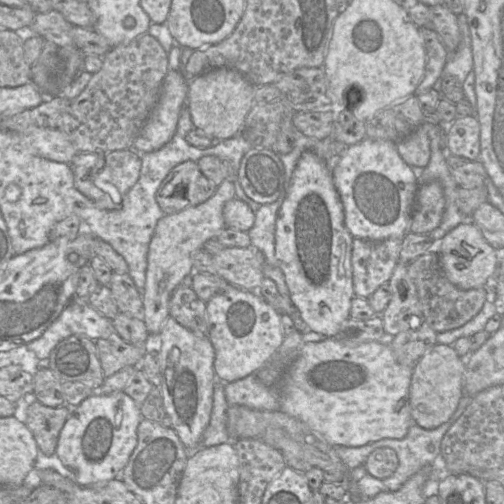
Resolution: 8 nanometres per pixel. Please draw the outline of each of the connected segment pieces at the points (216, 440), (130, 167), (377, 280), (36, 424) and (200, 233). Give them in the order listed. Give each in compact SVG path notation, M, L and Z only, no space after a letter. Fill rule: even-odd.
M216 376L216 383L213 391L213 407L209 424L202 435L202 447L211 447L230 441L227 429L228 408L229 403L225 396L224 383L219 381Z
M133 149L114 150L104 153L79 152L72 159L71 168L76 189L98 208L115 210L120 208L126 193L137 182L141 160Z
M399 238L353 239L351 264L356 296L368 298L378 287L389 282L399 262L401 245Z
M35 401L28 407L25 425L44 454L55 453L60 431L68 417L69 411L65 406L52 408Z
M230 180L224 181L216 188L214 194L205 202L188 207L172 214L165 214L157 222L149 243L145 286L142 291L142 320L149 333L159 333L169 315L169 301L173 291L181 285L181 281L192 275L193 254L206 241L216 238L225 228L223 207L225 203L236 197L235 186Z

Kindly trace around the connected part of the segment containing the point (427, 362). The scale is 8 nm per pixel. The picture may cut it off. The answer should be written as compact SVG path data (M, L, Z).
M436 344L413 366L411 384L410 384L410 413L412 424L423 429L435 429L447 422L455 410L461 398L464 395L465 378L465 359L461 358L453 346Z

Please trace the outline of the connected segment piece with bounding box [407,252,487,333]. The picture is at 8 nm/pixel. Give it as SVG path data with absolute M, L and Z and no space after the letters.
M427 252L407 264L422 306L423 320L437 333L457 329L473 319L487 298L485 288L464 290L453 285L444 275L437 253Z

